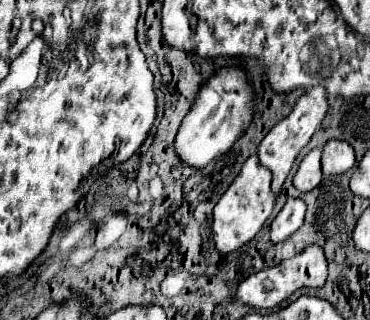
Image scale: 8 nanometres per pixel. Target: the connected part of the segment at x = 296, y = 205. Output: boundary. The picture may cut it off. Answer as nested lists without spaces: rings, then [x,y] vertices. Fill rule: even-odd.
[[[288,199],[286,205],[282,207],[282,211],[274,217],[272,225],[270,225],[270,237],[274,243],[280,243],[284,239],[288,239],[294,231],[300,229],[300,225],[304,223],[304,215],[306,215],[306,203],[304,199]]]

